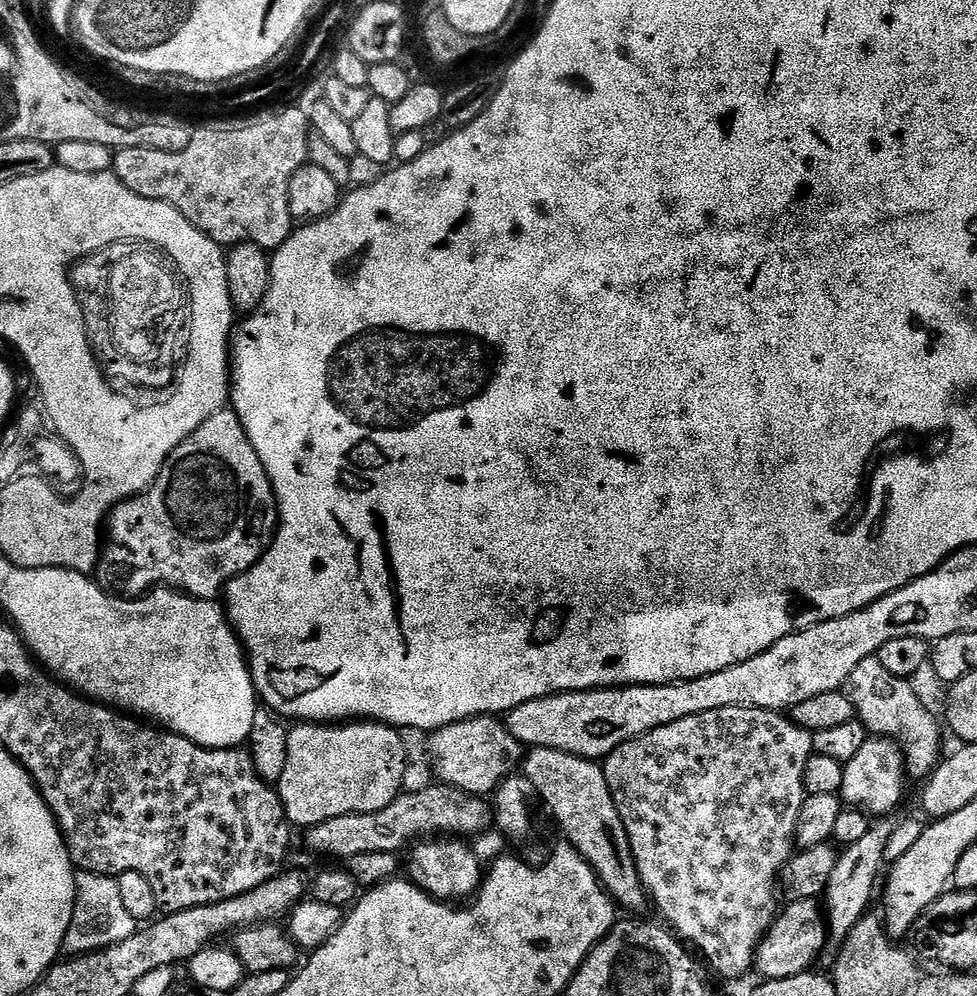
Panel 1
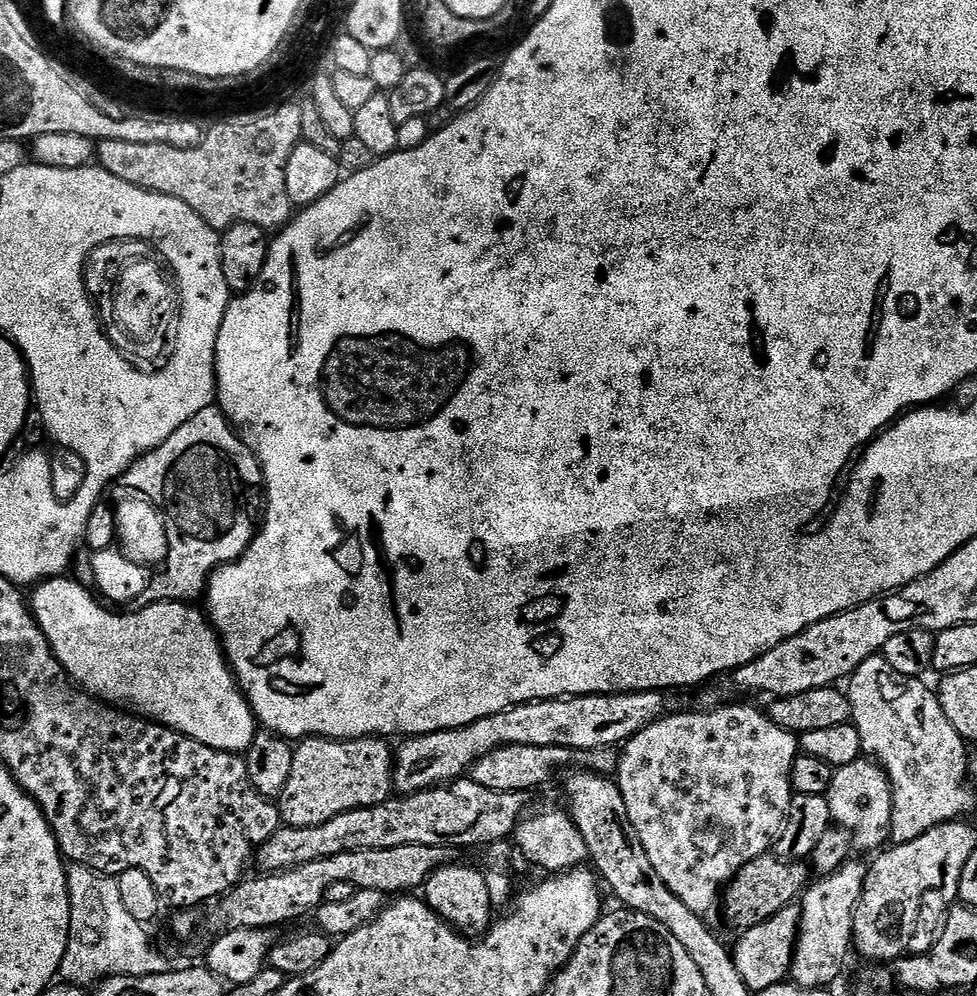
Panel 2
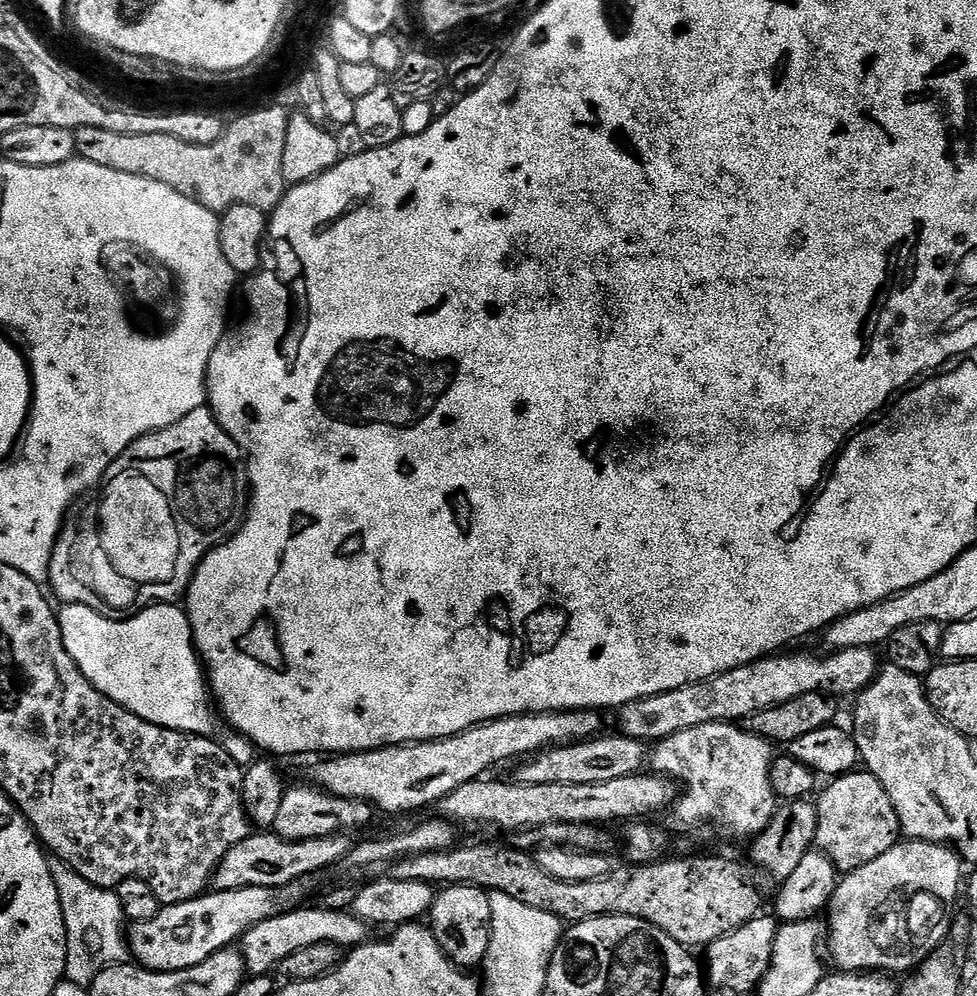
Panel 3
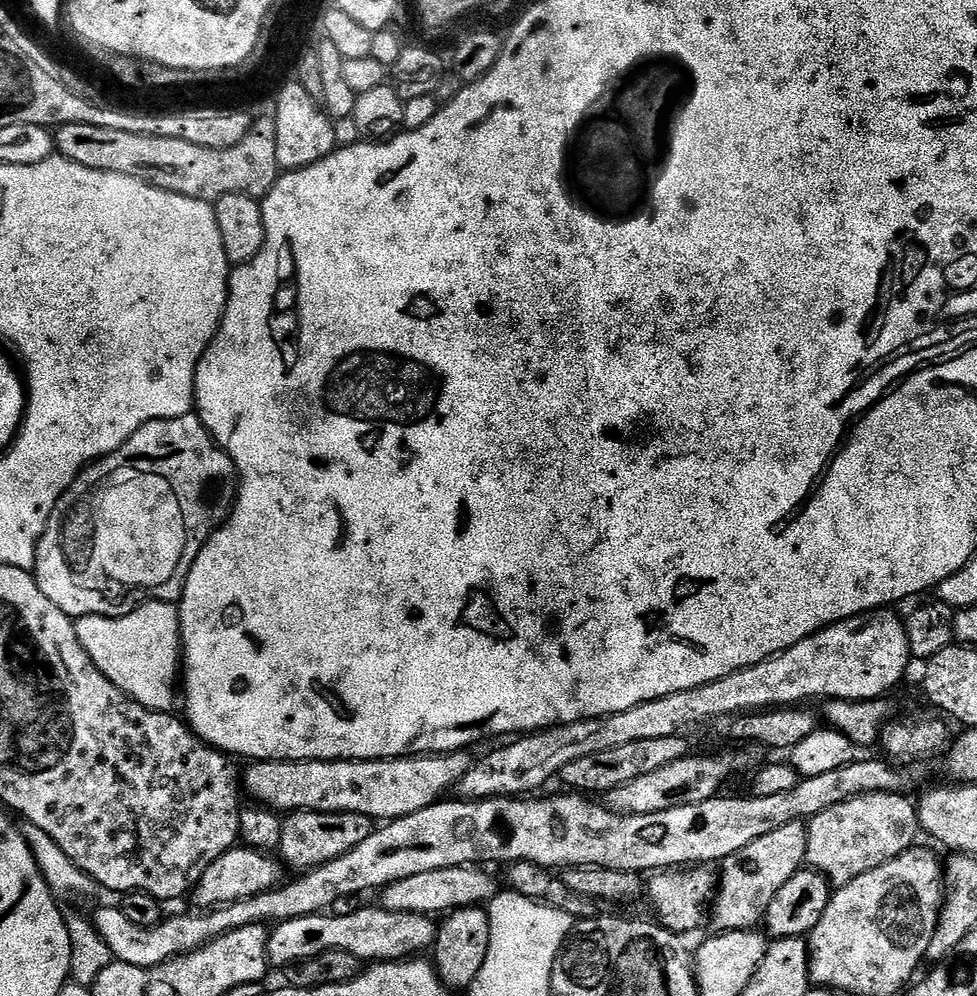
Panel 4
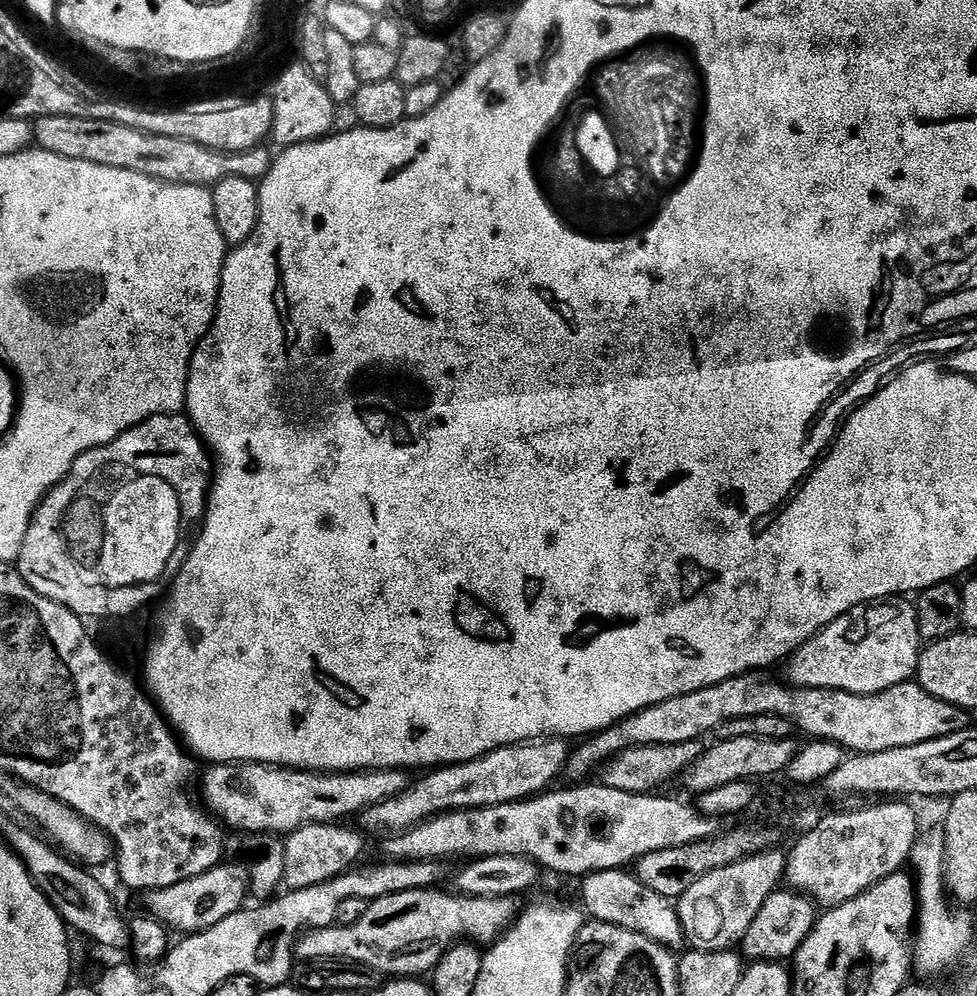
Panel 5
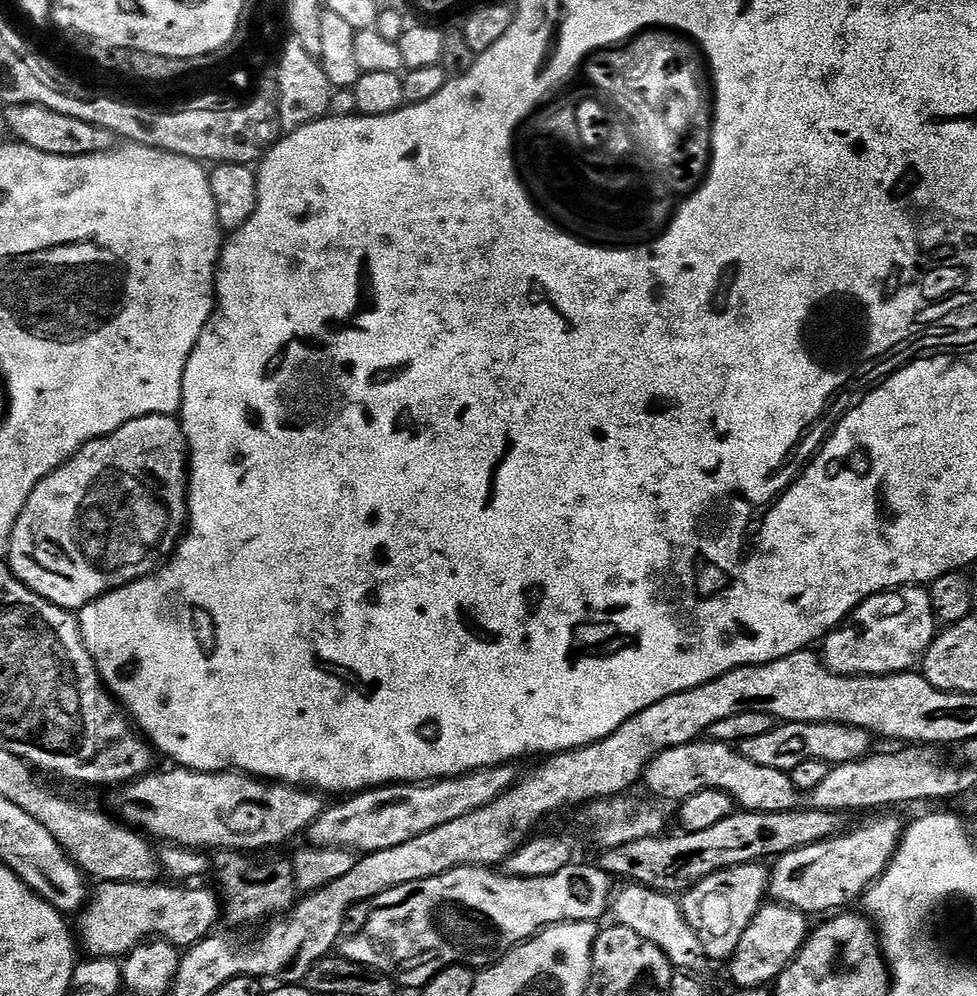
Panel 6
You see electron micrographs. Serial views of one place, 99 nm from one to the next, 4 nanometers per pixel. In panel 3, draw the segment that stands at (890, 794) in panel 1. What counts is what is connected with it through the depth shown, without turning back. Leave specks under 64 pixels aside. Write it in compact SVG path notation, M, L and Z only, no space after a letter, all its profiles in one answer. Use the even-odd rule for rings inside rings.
M853 770L835 777L829 784L832 785L824 793L819 793L820 800L815 801L818 814L815 847L828 855L837 872L847 874L858 870L900 843L902 833L894 802L890 802L890 794L886 794L878 778L866 770Z

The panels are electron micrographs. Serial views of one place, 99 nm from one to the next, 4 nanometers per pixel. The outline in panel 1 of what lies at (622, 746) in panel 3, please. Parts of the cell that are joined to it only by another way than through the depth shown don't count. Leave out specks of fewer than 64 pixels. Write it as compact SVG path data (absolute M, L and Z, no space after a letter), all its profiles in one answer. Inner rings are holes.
M499 715L471 716L465 720L454 722L450 726L442 726L427 737L428 760L432 763L432 772L441 784L449 784L471 796L491 797L505 779L513 775L521 767L526 755L525 745L508 732Z

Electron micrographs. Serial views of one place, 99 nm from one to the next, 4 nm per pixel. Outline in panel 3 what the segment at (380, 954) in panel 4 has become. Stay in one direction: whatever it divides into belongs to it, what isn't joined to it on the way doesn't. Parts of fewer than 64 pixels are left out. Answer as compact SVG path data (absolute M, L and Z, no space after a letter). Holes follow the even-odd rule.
M301 906L266 922L258 922L258 926L246 933L242 938L242 951L247 971L251 975L267 976L279 969L283 960L290 958L290 954L298 954L298 950L306 950L306 946L318 946L318 942L330 942L342 949L351 950L369 939L369 925L351 911L335 912L323 906L312 907Z

